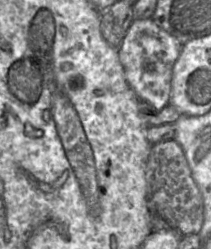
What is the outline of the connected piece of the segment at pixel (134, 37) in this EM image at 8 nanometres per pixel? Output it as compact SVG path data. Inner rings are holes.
M152 18L133 21L118 49L118 54L127 82L140 100L152 104L156 109L170 104L173 66L182 46Z

